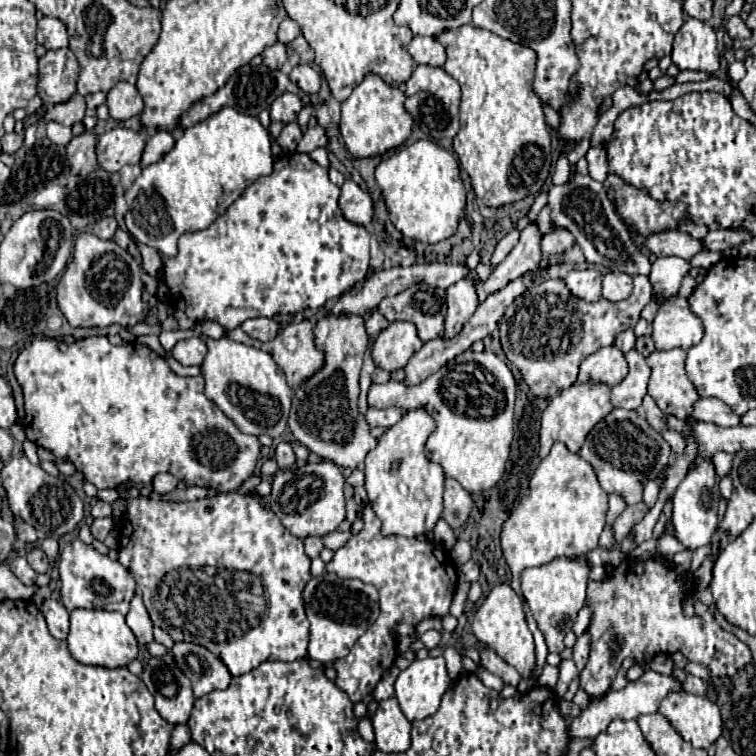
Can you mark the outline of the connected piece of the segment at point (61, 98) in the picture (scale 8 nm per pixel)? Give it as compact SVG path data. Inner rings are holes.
M68 48L48 50L38 60L38 96L46 106L56 106L68 102L76 94L78 80L78 60Z

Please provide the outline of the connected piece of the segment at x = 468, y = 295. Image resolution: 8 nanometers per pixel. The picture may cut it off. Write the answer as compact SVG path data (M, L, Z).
M466 276L460 282L446 288L446 304L448 304L448 314L446 314L444 336L450 338L462 330L462 324L466 324L474 314L474 310L478 308L474 278Z

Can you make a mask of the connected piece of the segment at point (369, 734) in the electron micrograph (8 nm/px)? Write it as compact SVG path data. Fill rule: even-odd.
M364 716L364 718L359 721L358 732L365 740L373 742L375 736L372 727L372 722L369 719L370 718L368 718L368 716Z

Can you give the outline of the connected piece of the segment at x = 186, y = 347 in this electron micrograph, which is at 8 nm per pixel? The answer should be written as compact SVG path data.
M192 336L188 340L180 340L172 348L172 356L182 366L202 366L202 362L206 358L206 344L198 336Z

